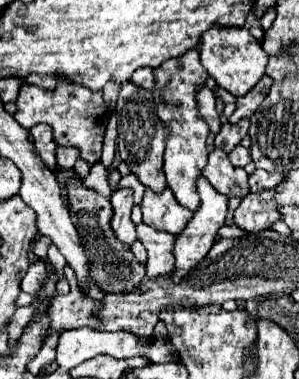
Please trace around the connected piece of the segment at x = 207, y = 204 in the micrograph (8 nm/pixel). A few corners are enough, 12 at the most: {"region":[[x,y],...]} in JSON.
{"region":[[203,175],[200,206],[174,244],[174,282],[210,252],[230,198]]}

